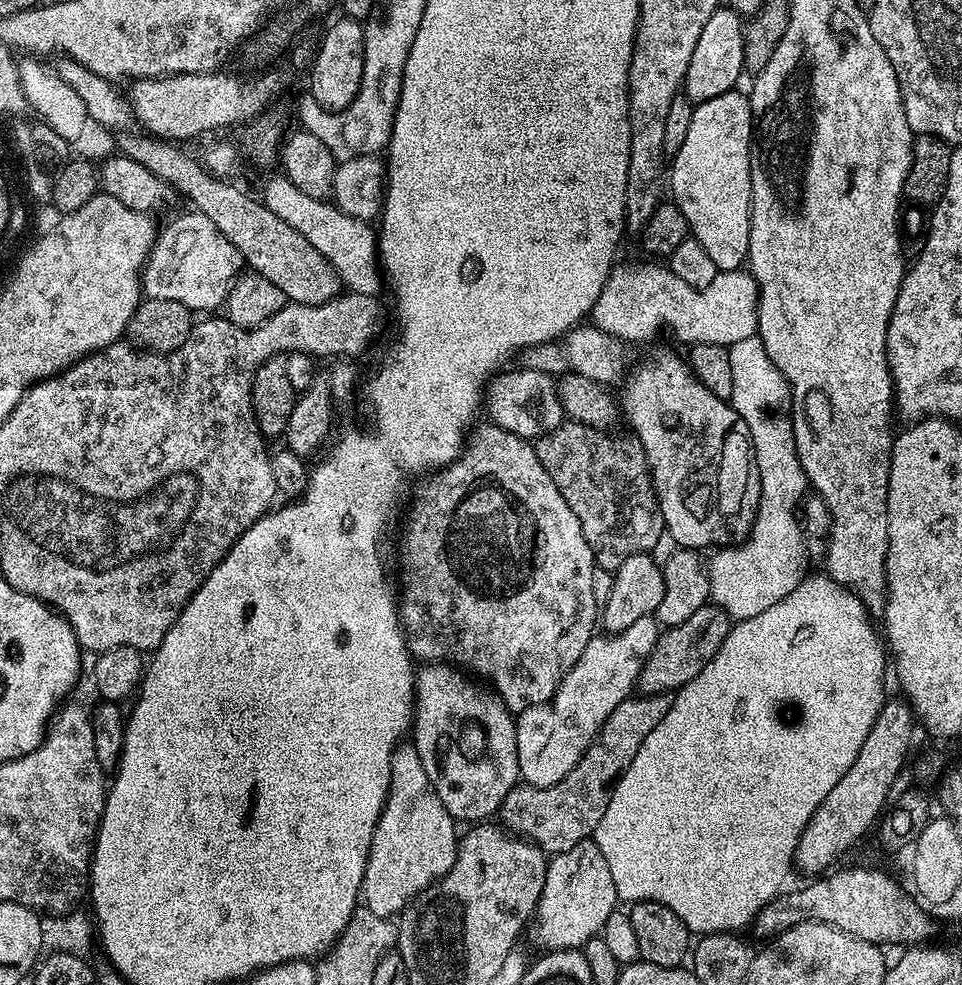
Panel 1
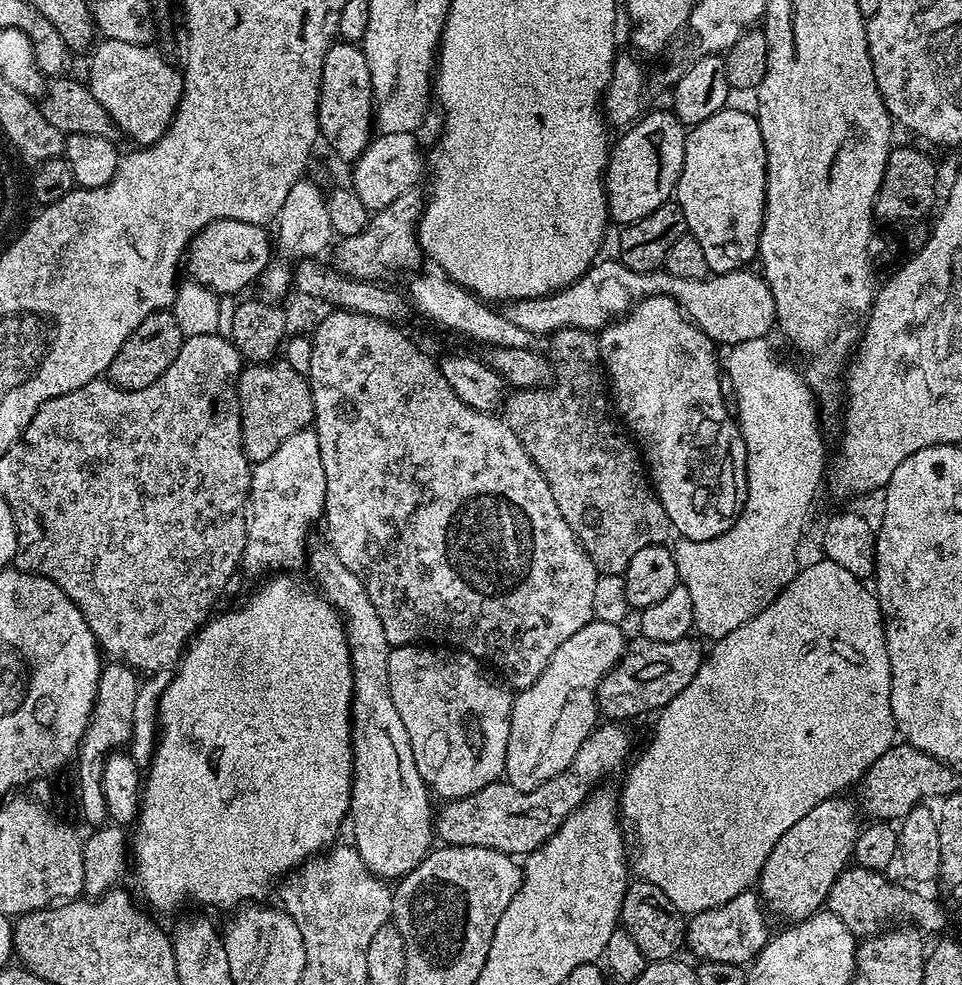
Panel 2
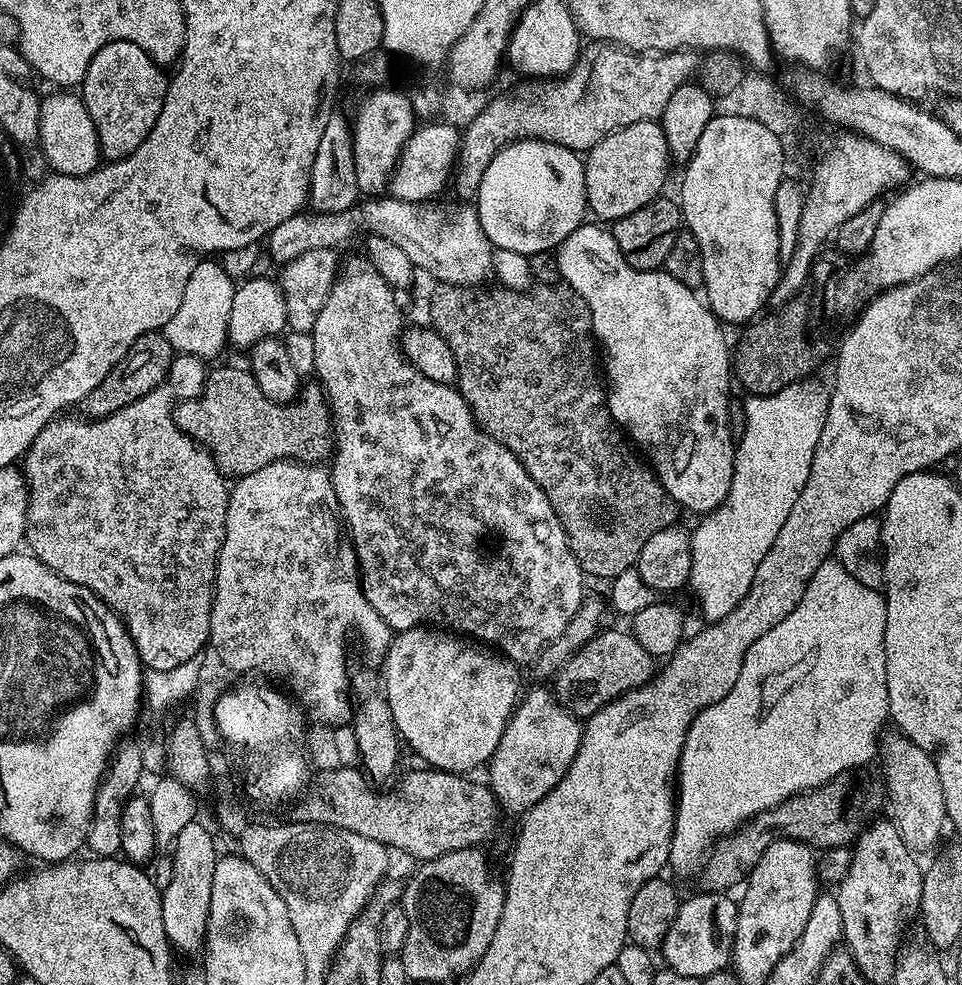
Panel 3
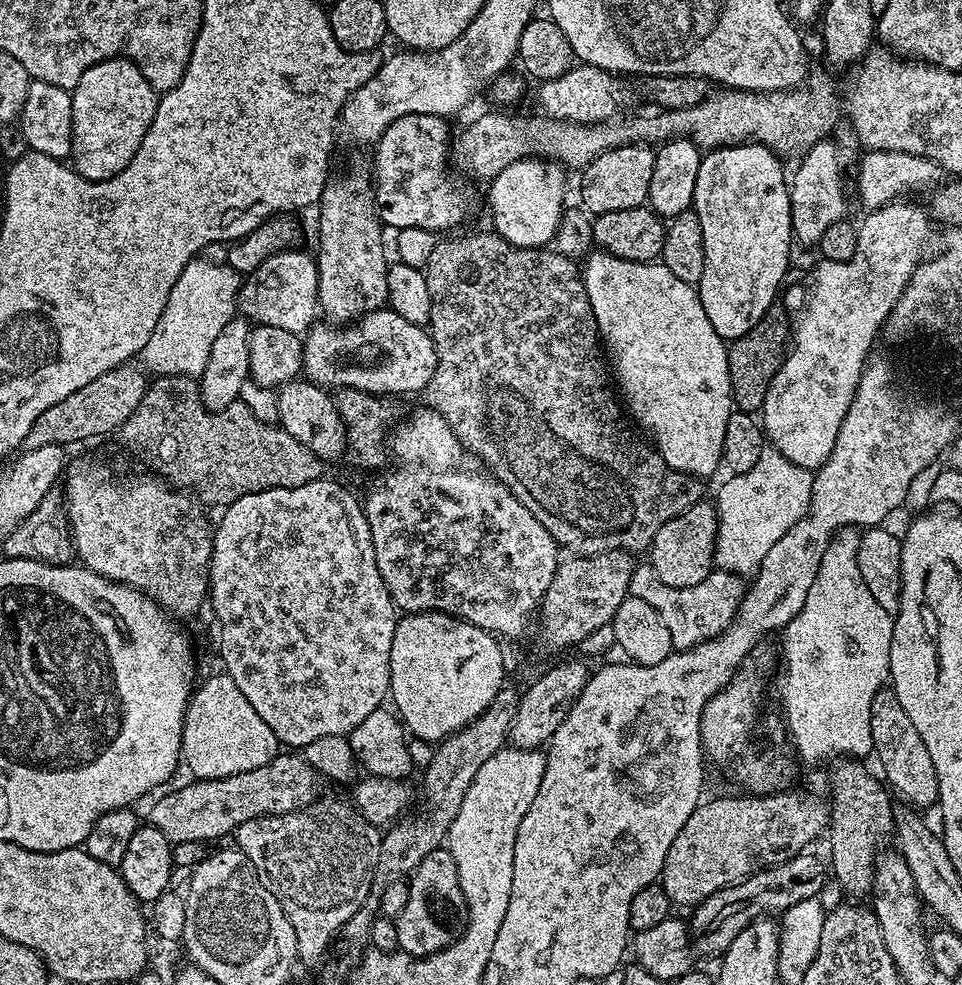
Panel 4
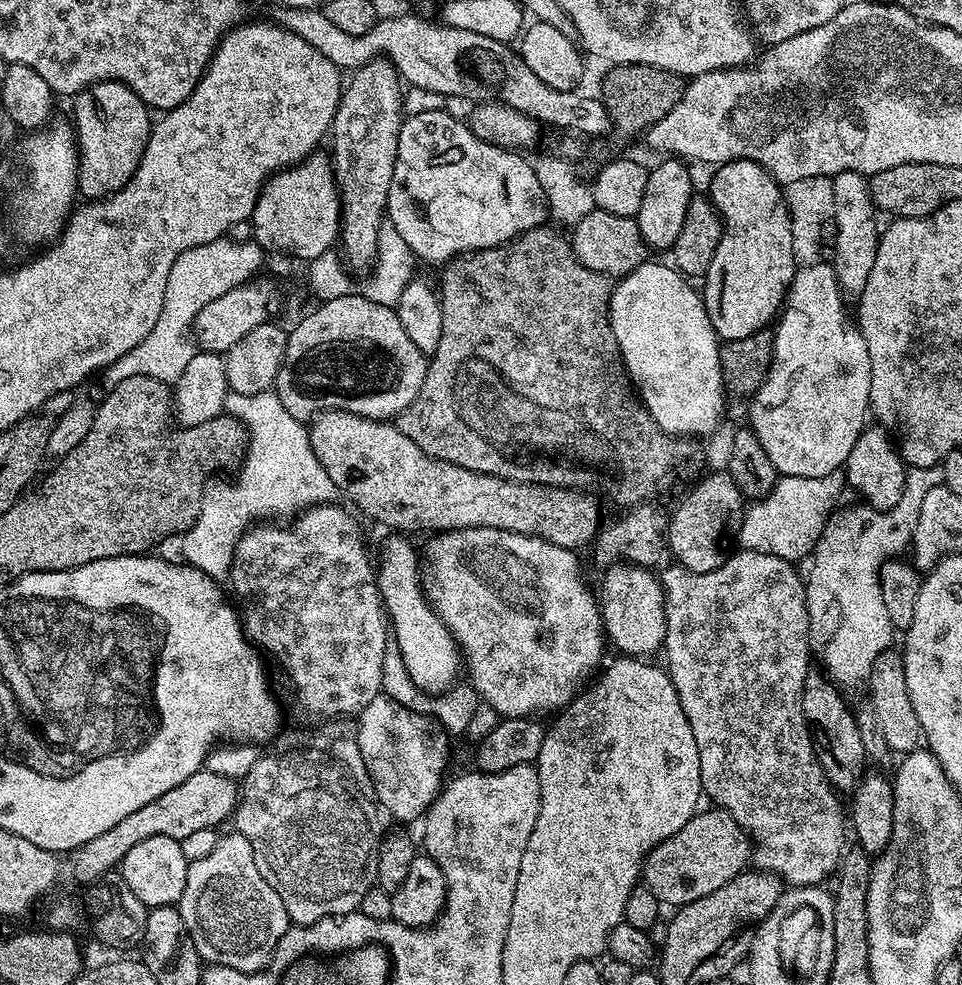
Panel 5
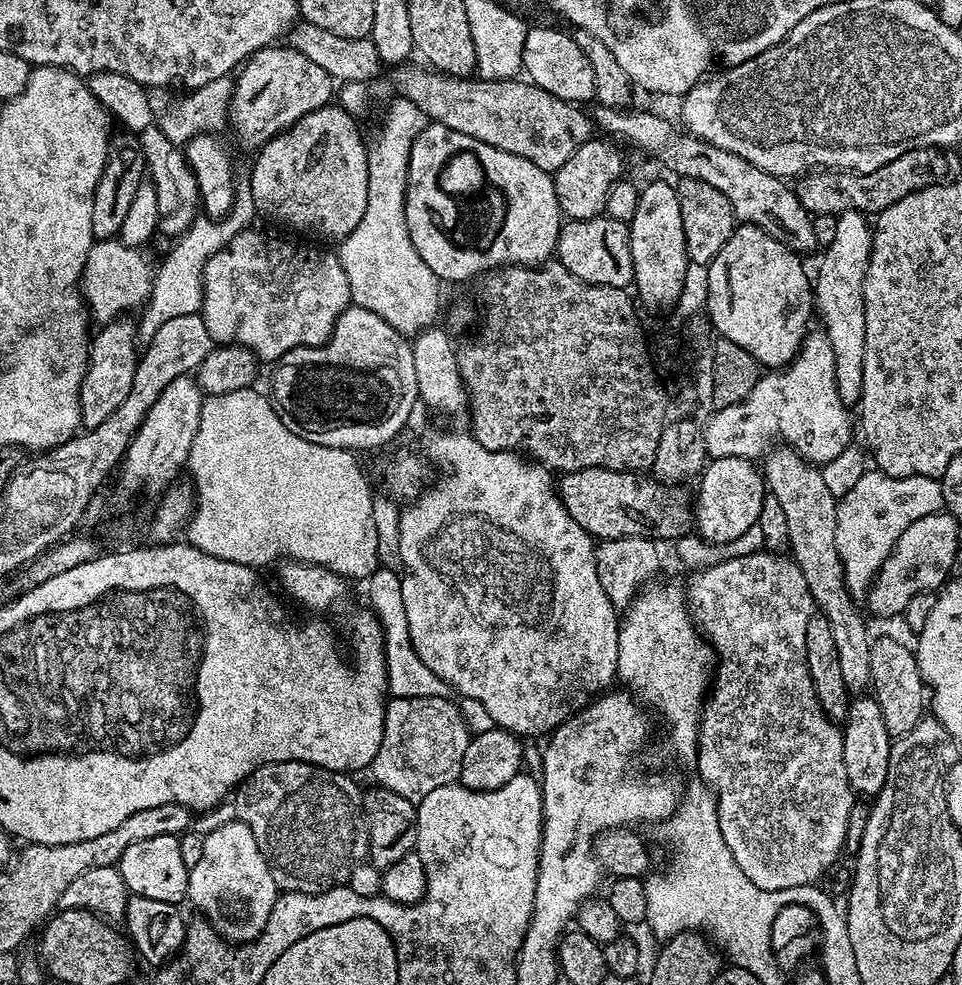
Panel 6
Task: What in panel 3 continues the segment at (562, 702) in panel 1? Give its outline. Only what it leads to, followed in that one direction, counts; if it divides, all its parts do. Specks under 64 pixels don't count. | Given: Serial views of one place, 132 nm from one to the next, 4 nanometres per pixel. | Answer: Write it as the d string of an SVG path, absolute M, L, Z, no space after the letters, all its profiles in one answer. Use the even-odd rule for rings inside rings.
M544 686L536 687L540 688L532 688L529 692L527 689L523 693L516 711L512 713L512 719L508 721L506 730L498 742L498 750L492 755L486 768L486 773L488 772L487 783L493 794L496 795L496 799L500 801L501 809L508 811L509 808L510 811L517 812L517 814L527 812L542 797L550 794L550 790L554 790L554 786L558 786L558 782L566 774L570 762L574 762L574 754L578 754L578 746L580 745L581 721L563 707L549 689L547 692L542 688Z

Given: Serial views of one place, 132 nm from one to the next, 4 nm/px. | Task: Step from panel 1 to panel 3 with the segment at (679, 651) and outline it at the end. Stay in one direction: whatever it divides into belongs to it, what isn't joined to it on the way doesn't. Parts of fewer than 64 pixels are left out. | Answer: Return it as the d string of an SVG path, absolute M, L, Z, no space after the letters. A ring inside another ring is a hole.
M601 630L589 644L583 644L555 674L554 695L573 716L587 718L595 714L602 705L614 702L622 694L651 680L657 671L657 661L631 631Z

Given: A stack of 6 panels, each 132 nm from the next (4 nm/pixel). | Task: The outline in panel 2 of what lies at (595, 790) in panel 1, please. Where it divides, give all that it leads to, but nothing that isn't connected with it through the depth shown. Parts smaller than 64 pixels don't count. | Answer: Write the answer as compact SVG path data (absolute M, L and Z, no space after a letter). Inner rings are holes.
M600 722L597 723L596 727L592 729L591 734L588 736L588 740L586 742L582 742L582 746L578 746L578 754L574 754L574 762L570 762L570 766L566 766L566 770L562 770L562 774L558 774L554 778L550 778L545 784L542 786L538 786L534 789L533 792L523 792L522 790L518 790L513 786L513 784L507 782L497 782L491 784L490 786L482 786L482 790L478 790L474 794L470 794L466 798L458 798L457 800L449 800L443 806L444 809L439 809L438 815L434 820L434 832L437 837L440 836L445 845L453 844L454 846L482 846L483 848L489 848L490 850L498 850L499 852L504 852L507 856L513 858L523 858L528 855L528 853L532 852L538 846L542 846L546 843L548 839L552 837L558 830L558 826L562 826L562 822L566 822L566 818L579 806L580 803L587 798L587 796L592 793L592 789L597 787L601 783L600 780L604 775L607 774L611 768L616 768L620 763L623 762L624 759L628 756L628 751L632 748L632 736L627 732L625 725L620 722Z

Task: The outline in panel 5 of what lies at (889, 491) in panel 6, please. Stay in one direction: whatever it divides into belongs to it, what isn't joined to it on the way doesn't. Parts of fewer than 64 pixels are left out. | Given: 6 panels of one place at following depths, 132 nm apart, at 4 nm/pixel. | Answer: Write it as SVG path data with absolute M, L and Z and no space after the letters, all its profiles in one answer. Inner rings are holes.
M943 467L908 468L902 498L895 506L885 512L867 506L841 507L832 513L816 540L810 557L812 569L806 572L804 585L810 622L808 646L811 655L820 659L819 667L828 679L841 689L863 685L874 658L889 651L894 629L882 602L880 567L909 551L922 501L931 488L943 483Z

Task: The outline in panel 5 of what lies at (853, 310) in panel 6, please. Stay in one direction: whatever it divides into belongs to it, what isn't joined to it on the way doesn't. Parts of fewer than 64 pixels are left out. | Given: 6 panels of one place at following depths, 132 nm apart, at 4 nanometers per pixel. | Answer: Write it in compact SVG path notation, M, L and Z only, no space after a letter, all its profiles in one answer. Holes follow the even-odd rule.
M843 172L831 177L834 192L834 219L836 221L836 243L831 249L830 263L838 278L838 286L845 297L859 297L860 291L866 286L866 278L870 278L870 270L874 270L876 247L880 241L880 232L876 228L878 209L872 202L872 195L868 189L868 180L858 172Z

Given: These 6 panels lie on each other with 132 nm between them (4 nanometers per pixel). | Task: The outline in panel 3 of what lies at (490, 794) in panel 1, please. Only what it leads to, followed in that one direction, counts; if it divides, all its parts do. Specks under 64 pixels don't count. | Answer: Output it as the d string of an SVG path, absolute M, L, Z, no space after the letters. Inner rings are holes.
M421 626L411 628L405 632L395 633L388 647L388 651L382 657L384 663L384 684L382 680L382 691L388 698L390 714L396 723L396 730L400 733L401 741L408 744L421 756L423 763L429 768L439 768L442 772L454 772L457 774L472 774L475 768L483 769L491 761L492 755L498 750L498 742L506 730L508 721L512 719L512 713L518 707L518 697L521 695L520 672L521 669L499 650L493 650L483 643L477 642L472 638L465 638L460 634L453 634L448 630L441 630L436 626Z

